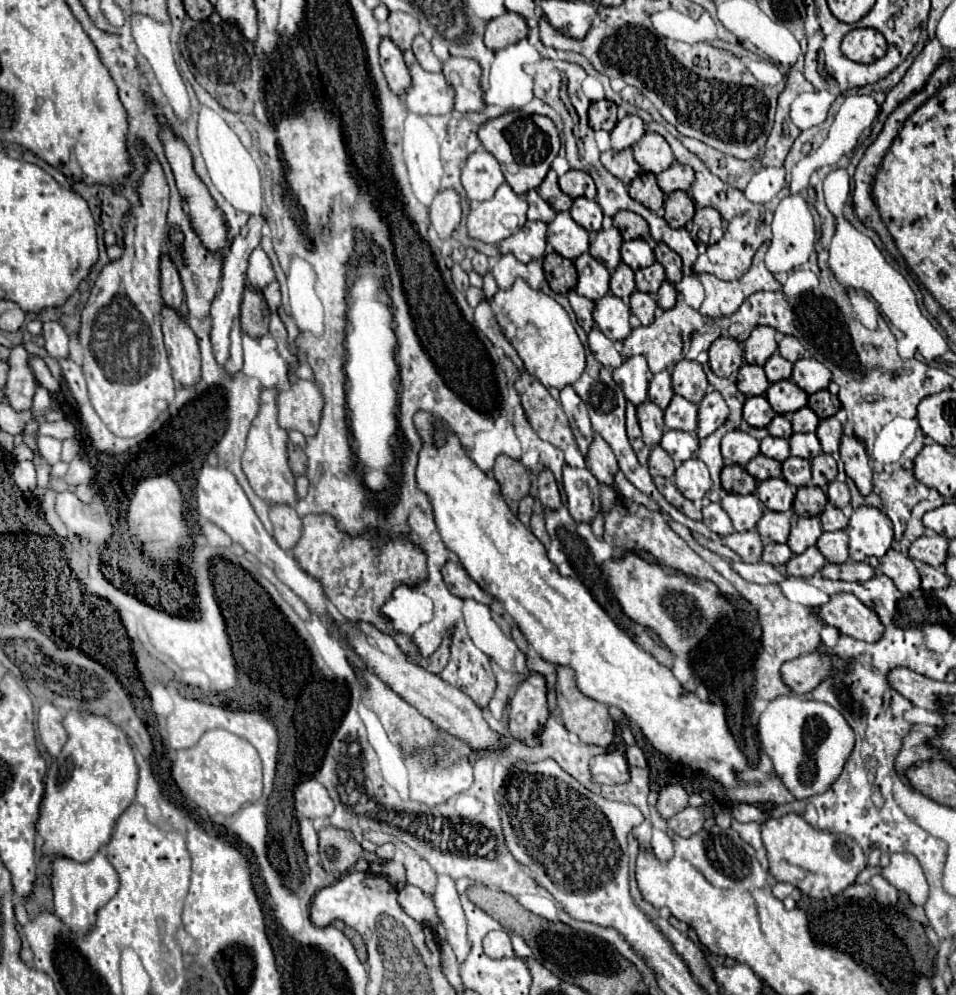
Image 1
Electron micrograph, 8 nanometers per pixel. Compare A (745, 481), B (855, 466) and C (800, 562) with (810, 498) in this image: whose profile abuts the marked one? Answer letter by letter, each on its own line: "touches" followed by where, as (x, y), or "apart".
A: apart
B: apart
C: apart

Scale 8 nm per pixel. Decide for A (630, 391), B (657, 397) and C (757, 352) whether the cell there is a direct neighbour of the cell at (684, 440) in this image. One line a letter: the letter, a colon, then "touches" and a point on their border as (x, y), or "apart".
A: apart
B: apart
C: apart

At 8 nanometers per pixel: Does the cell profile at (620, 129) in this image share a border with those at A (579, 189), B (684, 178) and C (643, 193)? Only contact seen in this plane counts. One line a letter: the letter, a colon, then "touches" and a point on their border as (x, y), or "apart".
A: apart
B: apart
C: apart

